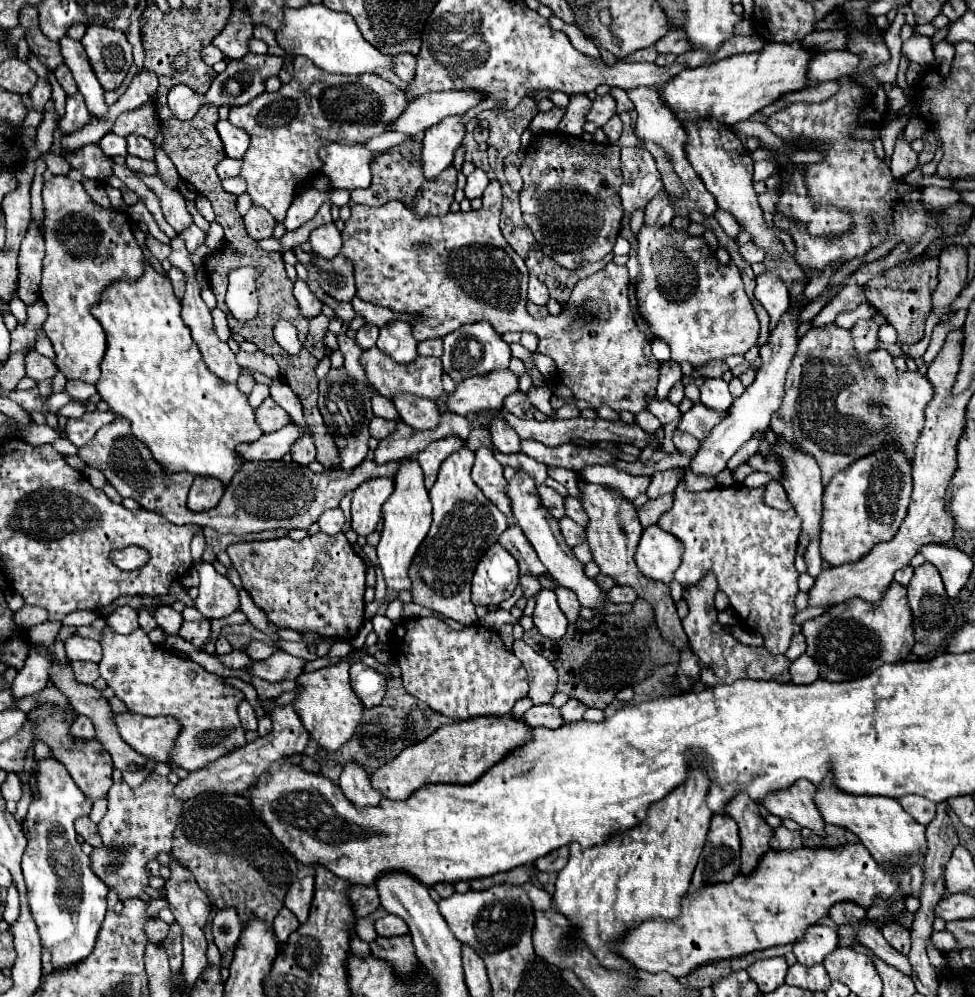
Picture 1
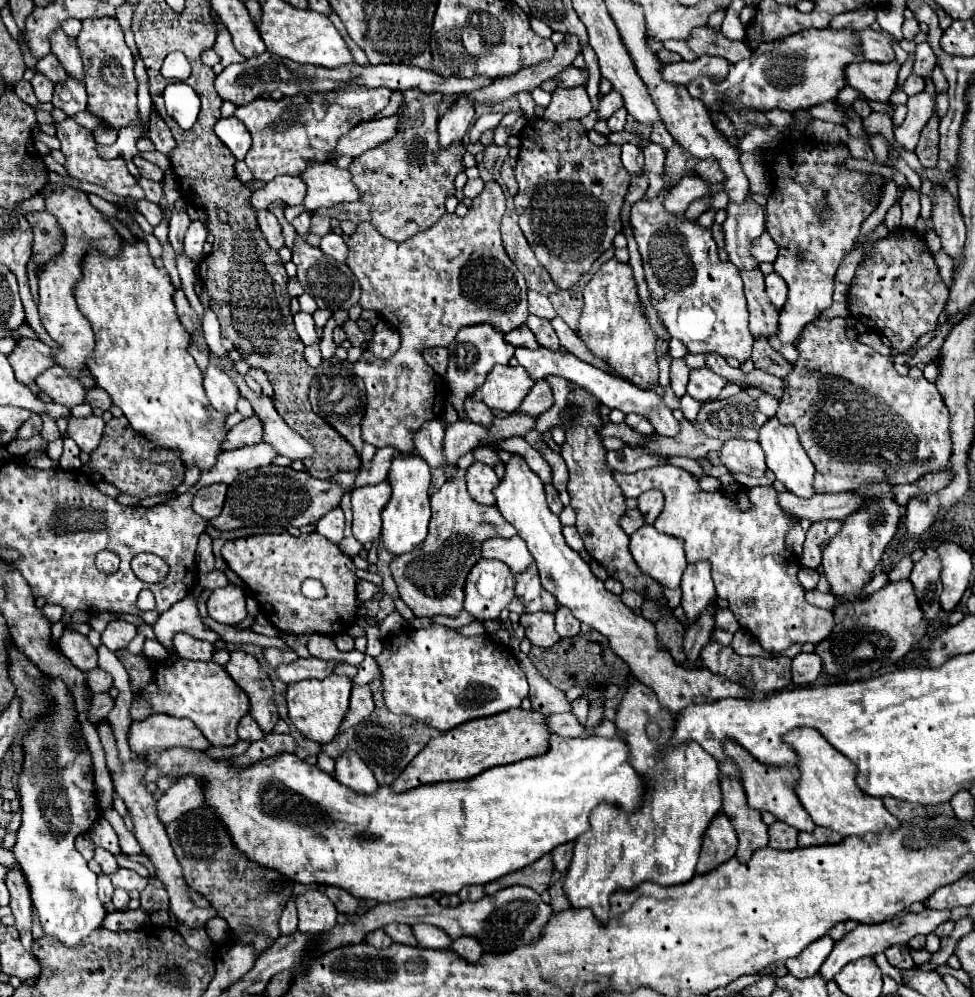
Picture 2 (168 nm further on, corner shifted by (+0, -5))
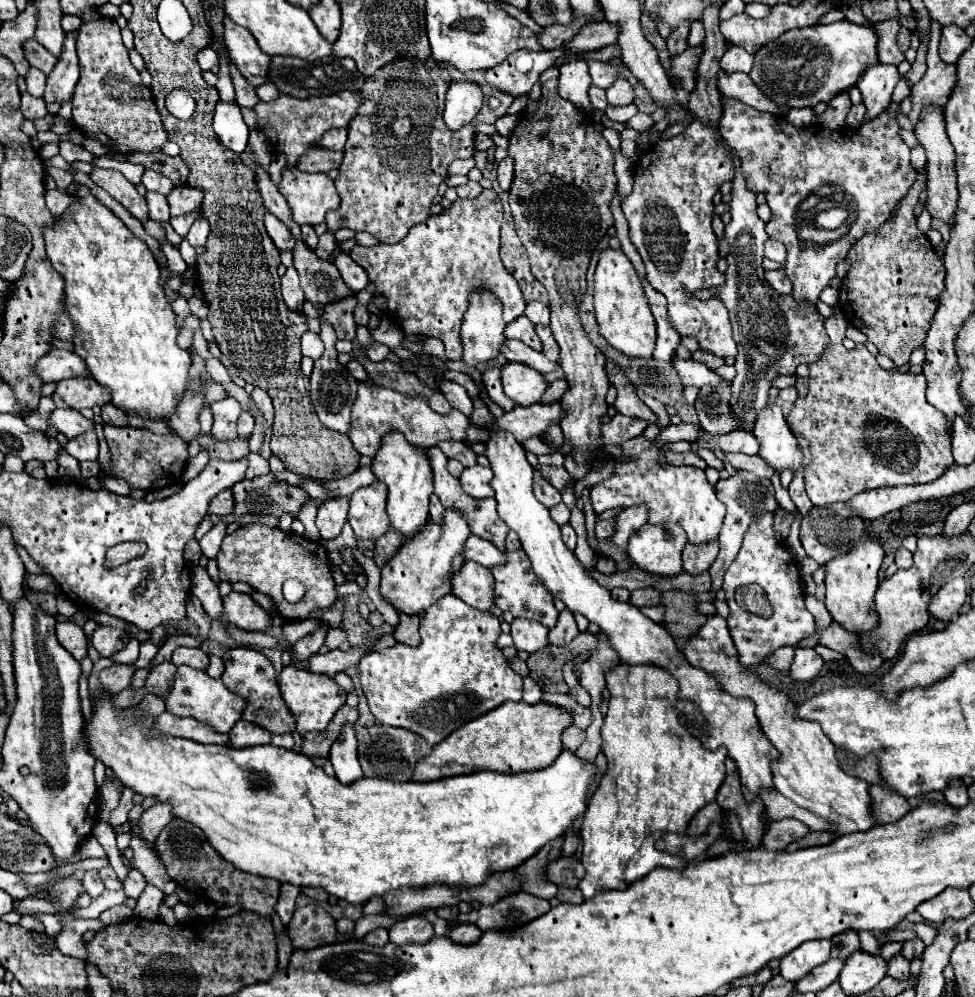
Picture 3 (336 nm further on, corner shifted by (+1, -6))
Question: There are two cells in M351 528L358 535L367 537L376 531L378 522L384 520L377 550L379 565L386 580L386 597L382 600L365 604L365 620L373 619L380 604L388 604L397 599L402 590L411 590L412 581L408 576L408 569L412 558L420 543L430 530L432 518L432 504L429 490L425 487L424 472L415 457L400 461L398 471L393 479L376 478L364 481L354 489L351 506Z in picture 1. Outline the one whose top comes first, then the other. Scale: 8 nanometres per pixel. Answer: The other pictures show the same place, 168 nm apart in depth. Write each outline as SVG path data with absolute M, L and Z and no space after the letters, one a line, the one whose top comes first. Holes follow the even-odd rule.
M413 457L400 461L400 466L394 476L394 492L382 505L384 529L381 531L380 541L376 546L379 565L386 580L386 597L380 601L375 600L365 604L365 620L373 619L380 604L388 604L396 600L402 590L411 590L412 581L408 576L408 569L416 550L430 530L433 521L432 511L429 490L426 490L424 472L418 460Z
M388 478L364 481L354 489L350 519L356 534L367 537L376 531L382 519L382 505L393 492L394 480Z

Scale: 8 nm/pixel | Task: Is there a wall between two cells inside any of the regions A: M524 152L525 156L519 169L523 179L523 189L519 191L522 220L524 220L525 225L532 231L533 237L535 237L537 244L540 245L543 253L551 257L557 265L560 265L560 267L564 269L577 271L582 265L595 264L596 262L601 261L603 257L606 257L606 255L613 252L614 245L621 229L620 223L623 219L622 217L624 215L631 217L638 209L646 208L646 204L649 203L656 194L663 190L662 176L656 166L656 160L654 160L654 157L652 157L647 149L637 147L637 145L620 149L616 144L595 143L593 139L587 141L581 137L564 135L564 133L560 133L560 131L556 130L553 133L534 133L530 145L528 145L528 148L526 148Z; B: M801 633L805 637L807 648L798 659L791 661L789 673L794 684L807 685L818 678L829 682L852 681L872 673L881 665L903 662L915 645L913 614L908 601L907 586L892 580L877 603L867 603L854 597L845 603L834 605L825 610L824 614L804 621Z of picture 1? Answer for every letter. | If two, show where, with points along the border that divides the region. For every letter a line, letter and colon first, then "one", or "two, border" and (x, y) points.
A: two, border (621, 149), (620, 170), (622, 173), (622, 183), (618, 189), (618, 194), (625, 214)
B: two, border (805, 652), (814, 659), (818, 666), (819, 677)

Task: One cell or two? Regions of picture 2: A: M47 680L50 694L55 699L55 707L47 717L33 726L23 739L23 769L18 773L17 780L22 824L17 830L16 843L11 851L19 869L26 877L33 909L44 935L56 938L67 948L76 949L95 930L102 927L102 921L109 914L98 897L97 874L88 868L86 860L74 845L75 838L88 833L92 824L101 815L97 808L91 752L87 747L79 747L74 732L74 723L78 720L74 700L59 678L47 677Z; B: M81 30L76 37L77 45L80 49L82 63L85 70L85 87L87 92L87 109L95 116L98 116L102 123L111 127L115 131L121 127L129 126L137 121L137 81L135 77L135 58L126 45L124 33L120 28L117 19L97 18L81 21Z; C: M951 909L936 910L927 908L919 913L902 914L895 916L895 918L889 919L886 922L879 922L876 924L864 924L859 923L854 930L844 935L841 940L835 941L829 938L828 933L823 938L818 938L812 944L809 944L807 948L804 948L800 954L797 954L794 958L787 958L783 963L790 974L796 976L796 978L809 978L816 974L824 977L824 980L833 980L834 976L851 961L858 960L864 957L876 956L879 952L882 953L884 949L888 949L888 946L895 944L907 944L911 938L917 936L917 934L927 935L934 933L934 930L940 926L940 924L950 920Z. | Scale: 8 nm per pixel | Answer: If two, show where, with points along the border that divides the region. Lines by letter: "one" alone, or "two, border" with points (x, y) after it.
A: one
B: one
C: two, border (835, 941), (833, 948), (819, 967), (818, 973)

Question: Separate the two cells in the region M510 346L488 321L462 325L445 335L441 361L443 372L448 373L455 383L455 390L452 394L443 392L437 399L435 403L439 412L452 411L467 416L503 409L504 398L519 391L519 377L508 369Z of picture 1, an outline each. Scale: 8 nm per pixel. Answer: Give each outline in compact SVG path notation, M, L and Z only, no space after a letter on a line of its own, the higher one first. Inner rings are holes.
M488 321L462 325L443 337L443 372L448 373L455 384L460 384L474 376L491 373L493 369L507 369L511 361L510 346Z
M508 368L493 369L491 373L455 384L452 394L443 392L435 403L439 412L478 415L483 411L503 409L504 398L515 391L519 391L519 377Z

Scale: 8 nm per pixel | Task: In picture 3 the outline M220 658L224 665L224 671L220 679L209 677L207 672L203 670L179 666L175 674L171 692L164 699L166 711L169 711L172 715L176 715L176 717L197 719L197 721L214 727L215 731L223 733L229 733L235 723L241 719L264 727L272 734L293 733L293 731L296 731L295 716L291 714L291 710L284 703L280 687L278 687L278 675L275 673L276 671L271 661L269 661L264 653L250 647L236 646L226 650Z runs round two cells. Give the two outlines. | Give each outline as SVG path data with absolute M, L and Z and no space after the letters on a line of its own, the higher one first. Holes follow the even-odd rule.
M236 646L225 651L220 657L224 665L221 678L224 685L244 700L244 708L241 719L264 727L272 734L293 733L296 731L295 716L284 703L278 687L278 675L268 657L261 651L250 647Z
M179 666L175 674L171 692L166 697L166 711L176 717L191 717L208 726L214 727L215 731L229 733L235 723L241 720L244 708L244 700L239 695L234 695L224 685L222 679L209 677L206 671L191 667Z

